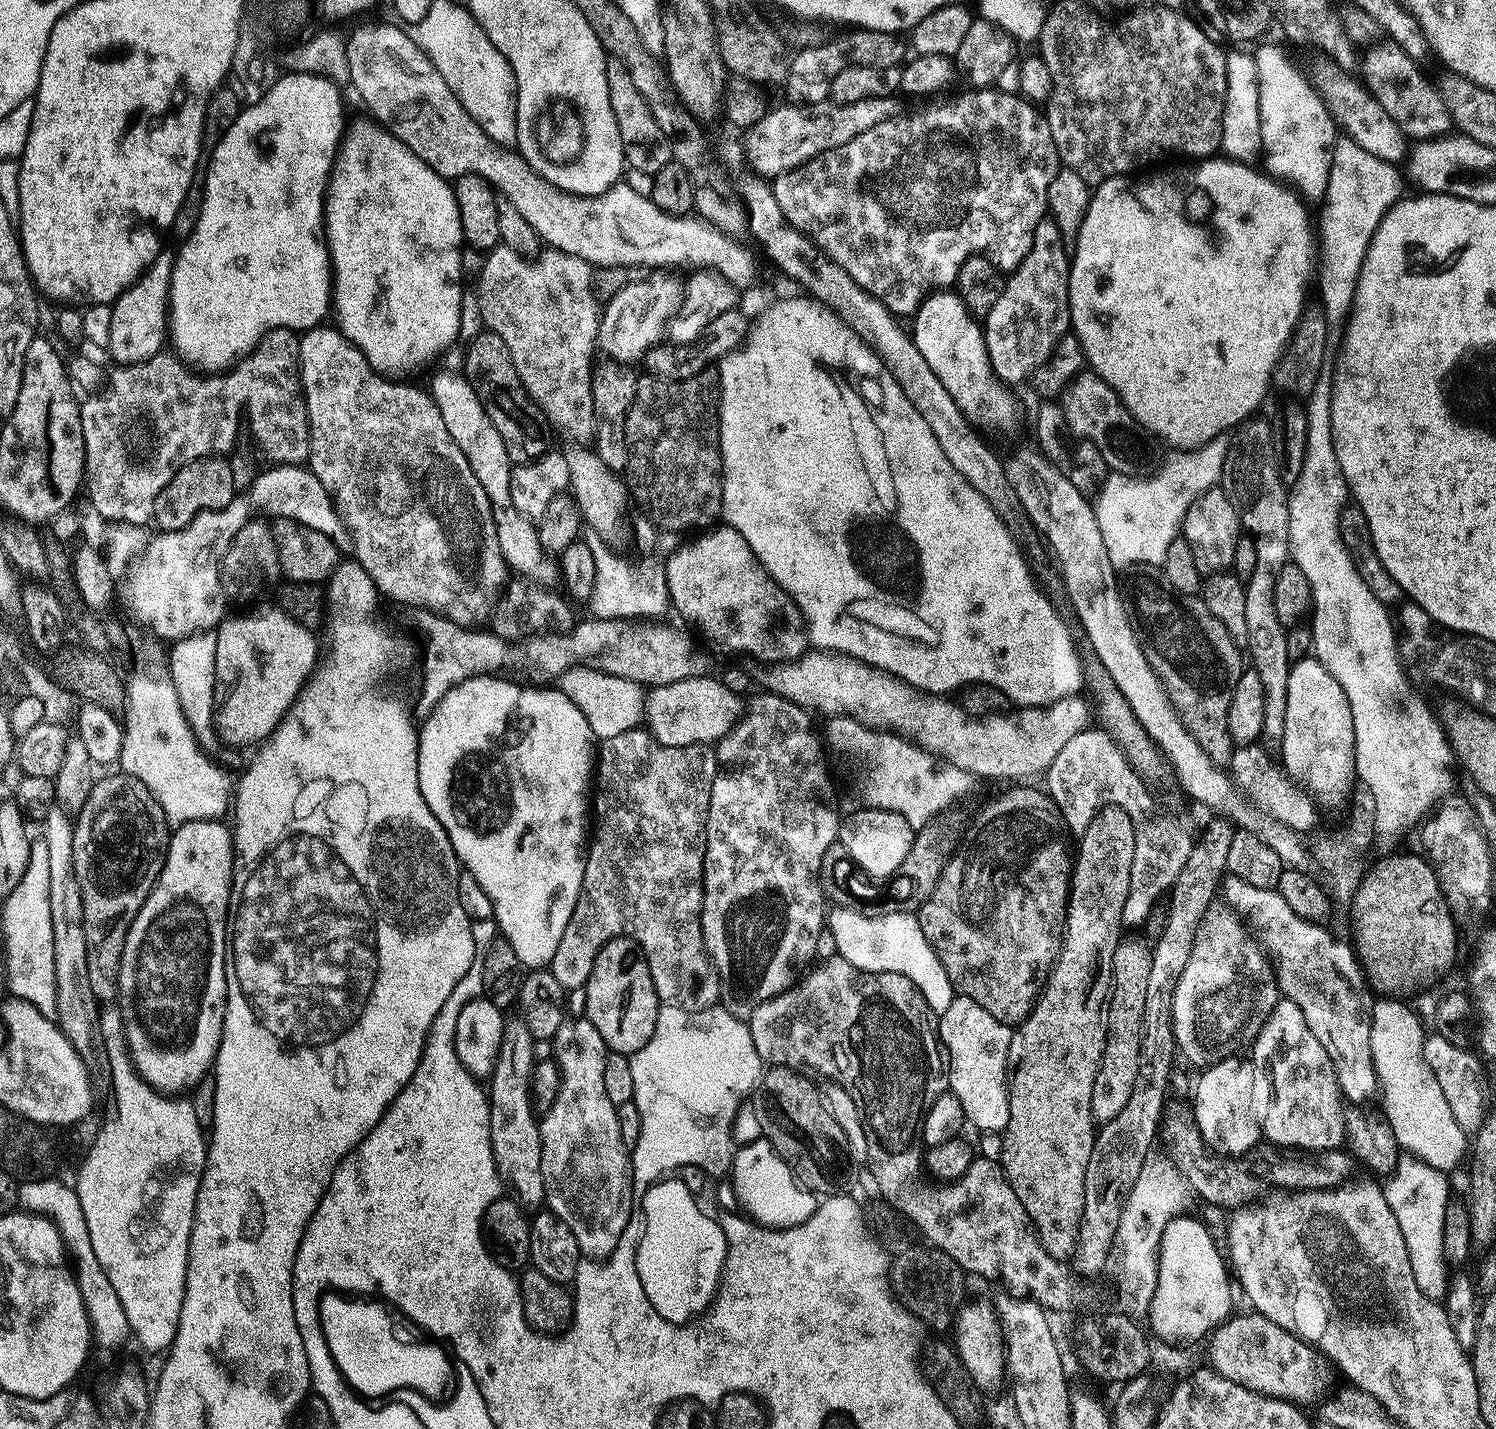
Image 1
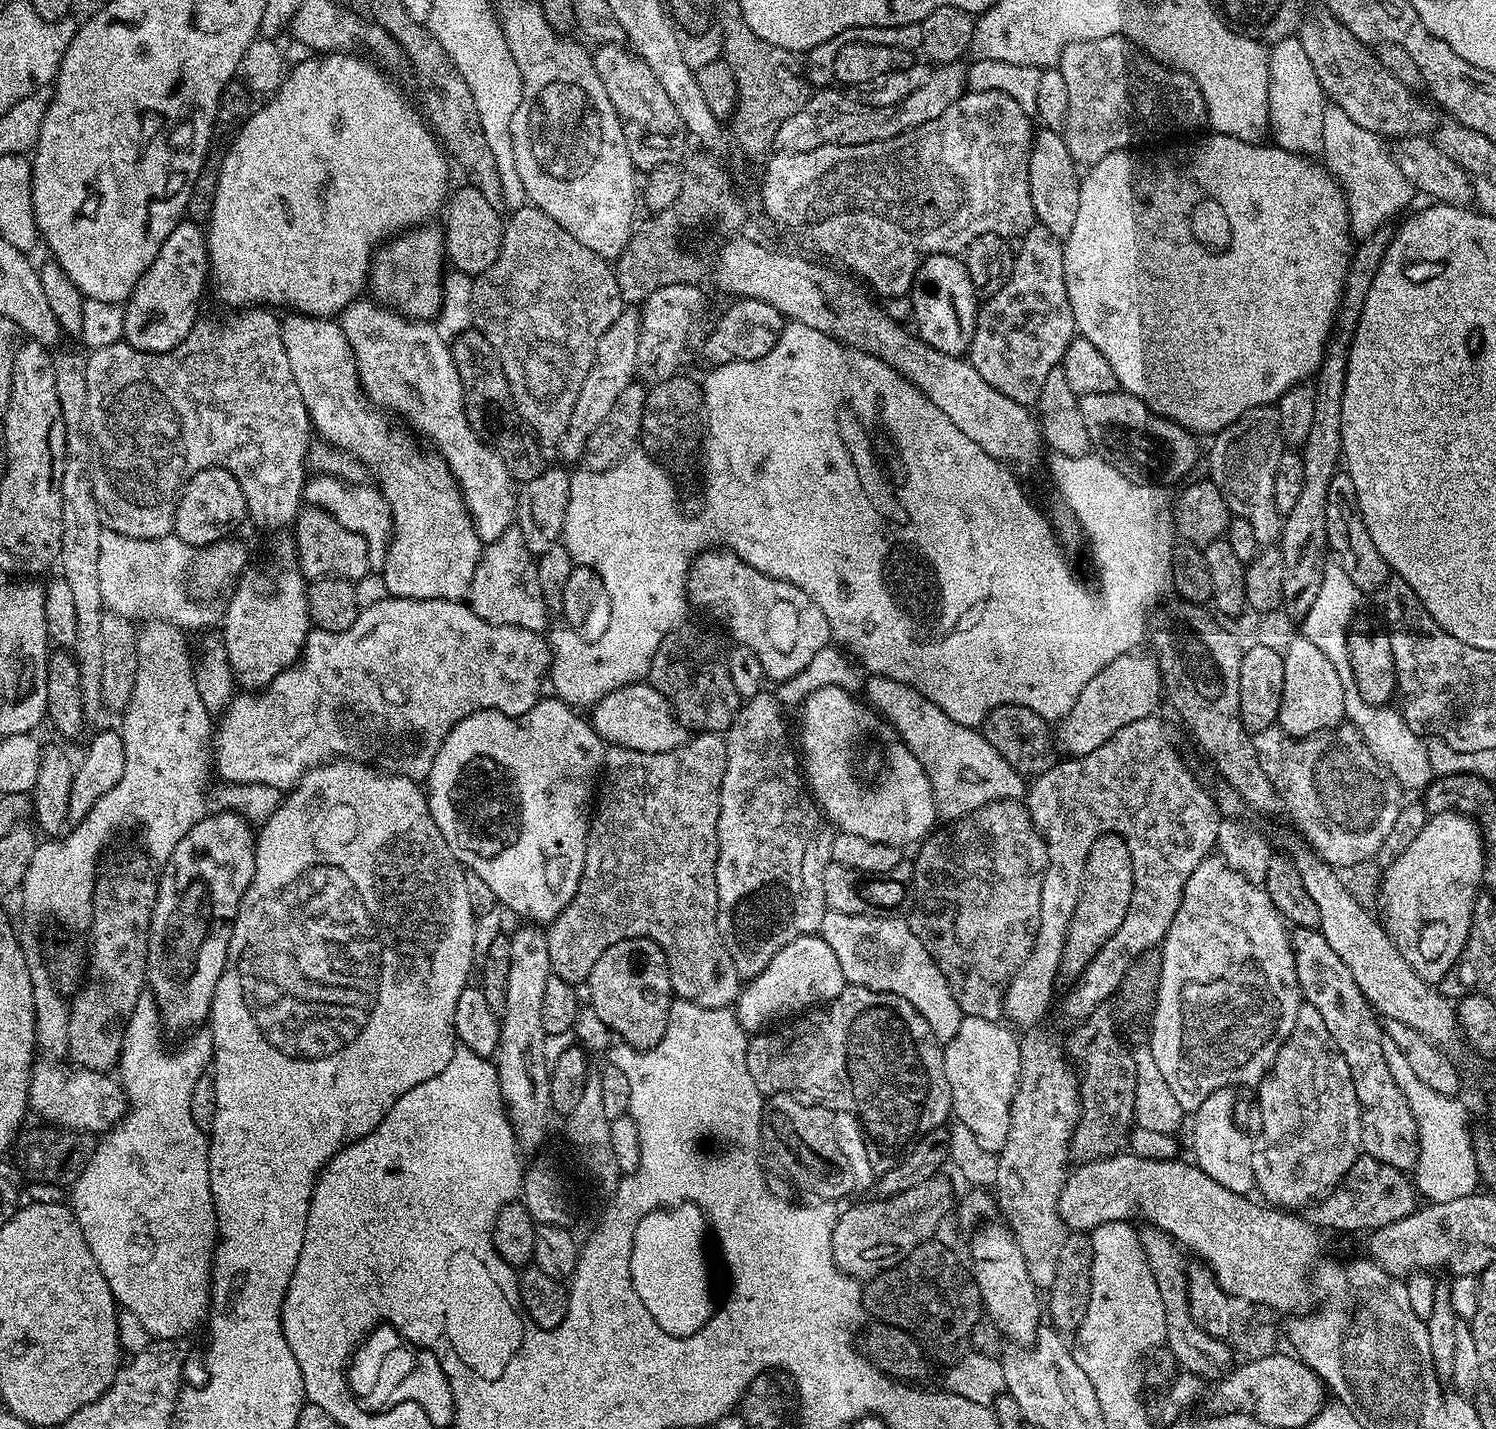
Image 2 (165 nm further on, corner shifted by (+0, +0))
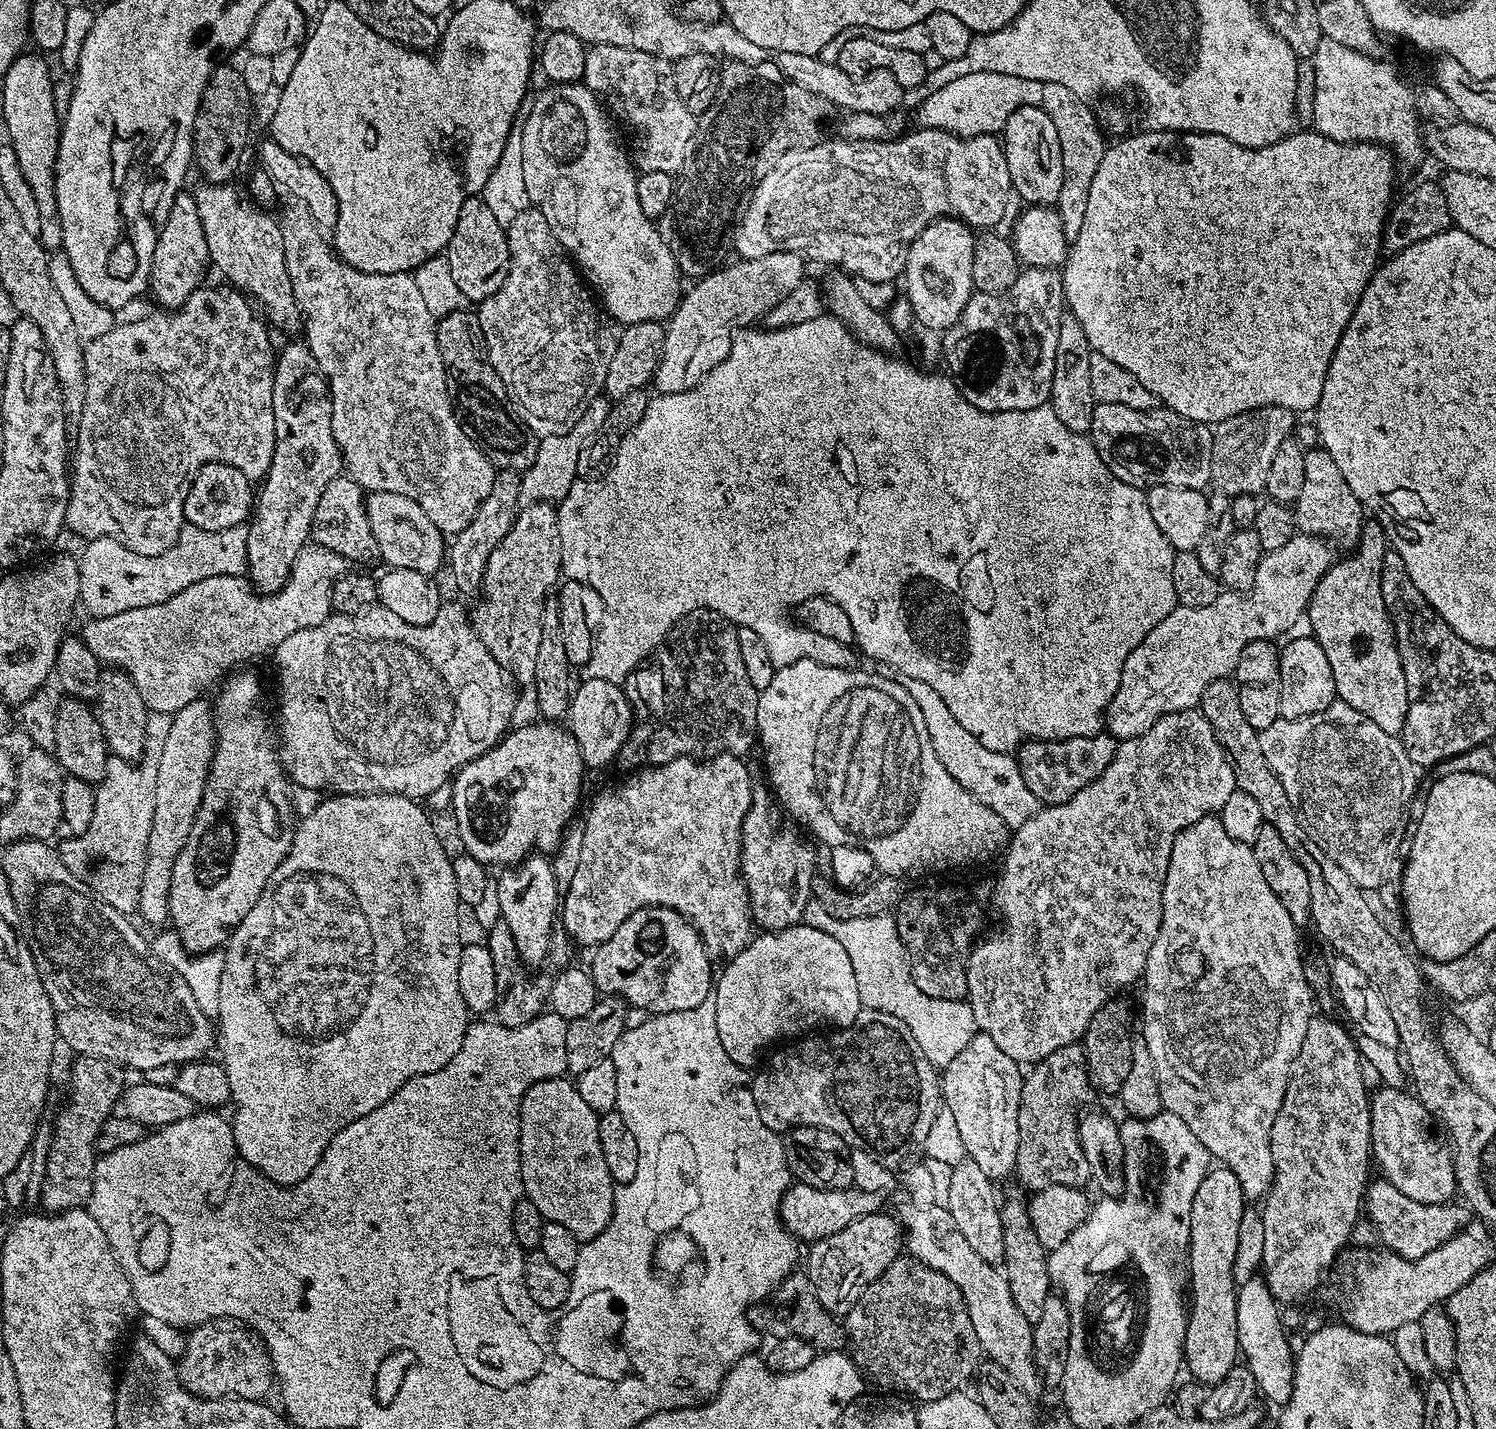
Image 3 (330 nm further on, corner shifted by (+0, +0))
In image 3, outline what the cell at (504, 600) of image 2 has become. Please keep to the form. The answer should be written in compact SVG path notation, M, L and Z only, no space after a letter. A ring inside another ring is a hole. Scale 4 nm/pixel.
M507 470L497 471L494 484L490 486L490 494L482 498L475 514L461 532L451 537L446 548L446 568L452 571L452 580L464 592L472 592L481 587L484 579L484 566L494 546L506 538L510 526L516 520L517 504L520 500L521 473Z

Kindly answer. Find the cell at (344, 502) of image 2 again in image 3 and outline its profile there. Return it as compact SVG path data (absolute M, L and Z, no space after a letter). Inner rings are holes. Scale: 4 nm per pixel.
M369 492L364 502L364 510L368 515L370 530L374 530L379 559L384 559L388 568L418 570L418 574L435 577L435 572L442 568L446 560L446 540L436 529L434 522L426 518L426 510L422 510L418 502L402 494Z

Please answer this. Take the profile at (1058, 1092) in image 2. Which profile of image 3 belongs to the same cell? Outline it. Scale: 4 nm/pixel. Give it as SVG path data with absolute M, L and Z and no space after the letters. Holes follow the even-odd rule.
M1016 1188L1010 1189L1008 1197L1005 1200L1003 1197L1000 1204L1000 1221L1004 1231L1002 1268L1008 1277L1008 1289L1014 1306L1028 1321L1035 1322L1041 1319L1042 1309L1049 1299L1050 1281L1045 1272L1046 1249L1035 1236L1034 1226L1031 1225L1031 1218L1028 1217L1029 1201L1025 1197L1020 1197L1021 1189Z

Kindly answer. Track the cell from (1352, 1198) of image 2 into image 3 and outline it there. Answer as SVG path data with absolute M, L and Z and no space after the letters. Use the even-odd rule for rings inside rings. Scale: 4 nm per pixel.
M1383 1178L1373 1179L1366 1188L1366 1212L1372 1215L1376 1223L1376 1232L1384 1240L1392 1240L1391 1251L1400 1253L1402 1258L1417 1260L1422 1254L1428 1254L1459 1232L1469 1223L1470 1216L1463 1207L1455 1208L1455 1203L1423 1204L1406 1198L1402 1190Z

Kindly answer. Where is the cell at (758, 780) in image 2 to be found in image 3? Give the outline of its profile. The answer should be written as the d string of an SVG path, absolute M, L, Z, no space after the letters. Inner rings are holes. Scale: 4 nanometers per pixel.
M753 787L752 801L742 822L740 879L748 891L748 911L752 920L761 929L775 930L803 921L806 906L812 899L816 852L804 841L805 833L789 819L773 793L764 788Z

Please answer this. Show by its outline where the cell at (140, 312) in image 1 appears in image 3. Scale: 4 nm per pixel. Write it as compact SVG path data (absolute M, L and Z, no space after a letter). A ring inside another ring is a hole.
M182 190L174 198L174 204L170 206L170 214L166 218L166 222L160 225L160 232L156 235L156 245L154 246L154 258L152 259L152 275L150 277L150 296L157 300L159 307L165 310L175 310L180 308L186 302L186 298L190 298L190 294L194 294L196 288L201 287L205 283L204 271L209 271L210 261L208 259L208 251L206 250L206 234L202 230L202 218L198 218L198 202L195 195L191 191Z

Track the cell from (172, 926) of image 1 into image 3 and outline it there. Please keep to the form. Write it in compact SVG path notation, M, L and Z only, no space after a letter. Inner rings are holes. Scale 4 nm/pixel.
M240 672L237 676L229 675L223 681L224 689L220 692L216 704L214 700L214 724L216 730L216 743L212 754L212 764L208 767L208 774L205 778L204 793L201 796L201 804L198 806L193 824L190 826L189 836L186 838L185 845L182 846L177 860L173 864L172 877L170 878L168 894L168 915L167 919L172 922L171 931L175 933L180 941L181 947L191 954L198 952L208 952L211 948L219 949L227 941L230 930L240 924L244 915L258 902L258 894L266 886L270 874L278 870L278 866L284 861L284 855L288 852L289 845L292 844L293 825L288 825L288 788L289 781L284 775L284 766L278 759L277 749L274 747L274 736L268 733L268 720L259 712L260 708L260 680L252 672Z

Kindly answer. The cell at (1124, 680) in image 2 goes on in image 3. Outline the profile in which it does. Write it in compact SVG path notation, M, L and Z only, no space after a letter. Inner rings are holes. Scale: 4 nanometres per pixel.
M1295 534L1285 545L1265 551L1258 562L1256 580L1246 592L1221 591L1210 606L1178 606L1126 658L1120 671L1118 690L1104 712L1104 726L1117 741L1129 740L1138 734L1146 734L1158 718L1171 712L1196 708L1206 686L1215 680L1231 677L1238 666L1242 650L1255 640L1275 641L1279 632L1291 633L1294 622L1308 611L1308 603L1329 568L1334 563L1333 545L1318 535Z

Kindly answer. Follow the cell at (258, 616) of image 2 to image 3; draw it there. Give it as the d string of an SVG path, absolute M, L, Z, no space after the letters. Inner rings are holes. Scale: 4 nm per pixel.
M299 343L279 349L276 369L272 372L272 413L276 435L274 458L255 493L248 524L246 576L260 594L271 594L284 585L294 558L309 543L314 506L318 506L318 498L322 498L326 482L342 472L340 451L330 426L332 399L328 393L328 380L314 354L310 354L307 343Z

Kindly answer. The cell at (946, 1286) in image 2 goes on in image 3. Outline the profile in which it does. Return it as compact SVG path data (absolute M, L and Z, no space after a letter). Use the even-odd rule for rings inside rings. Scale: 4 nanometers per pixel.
M901 1254L878 1278L859 1289L851 1304L852 1309L844 1316L844 1328L852 1339L850 1355L861 1373L880 1387L877 1389L916 1402L945 1395L972 1336L964 1299L948 1278L928 1264Z

